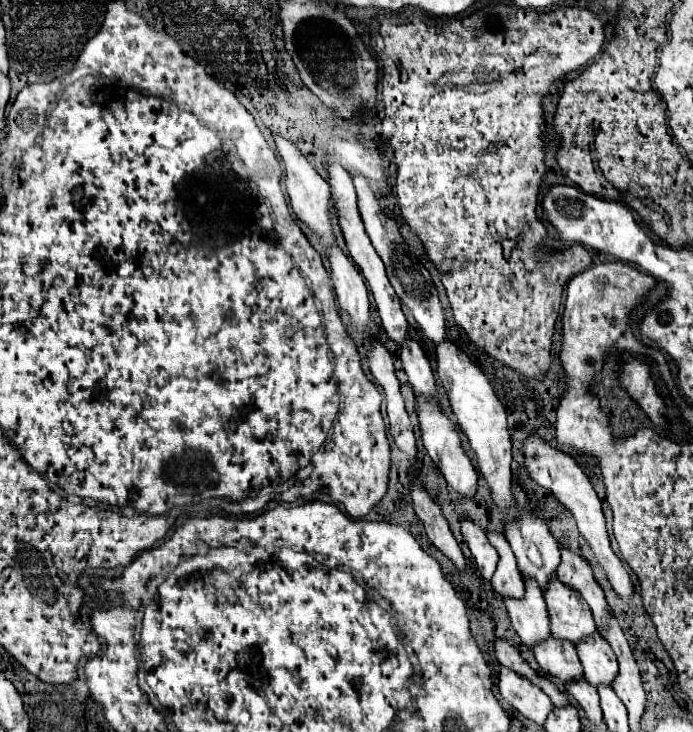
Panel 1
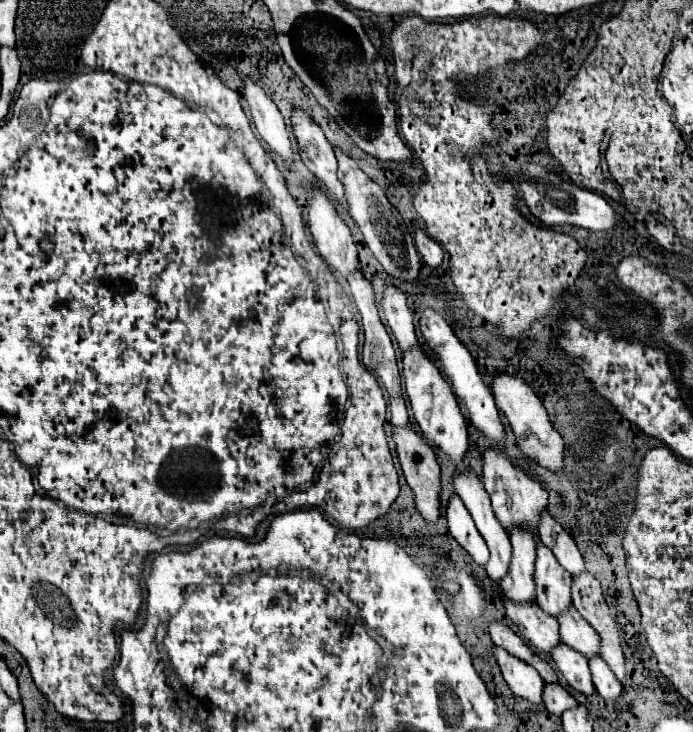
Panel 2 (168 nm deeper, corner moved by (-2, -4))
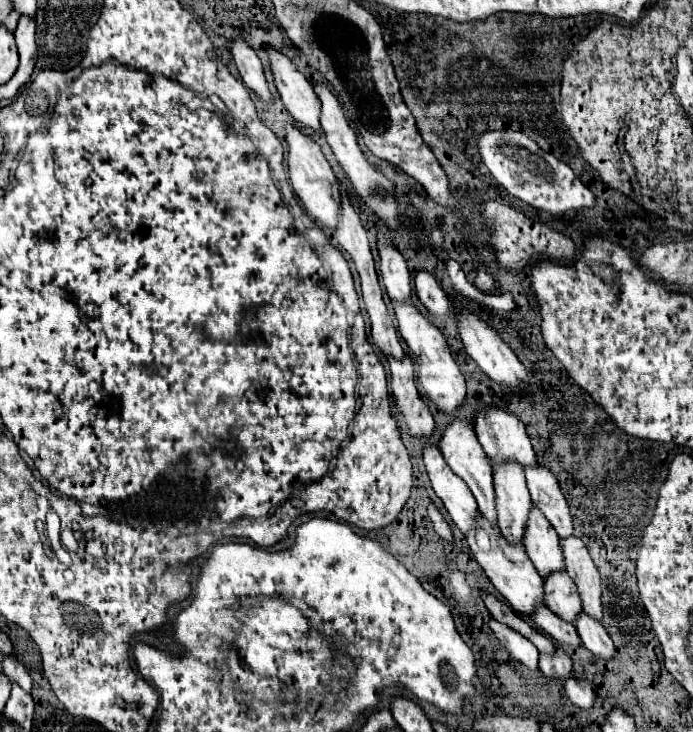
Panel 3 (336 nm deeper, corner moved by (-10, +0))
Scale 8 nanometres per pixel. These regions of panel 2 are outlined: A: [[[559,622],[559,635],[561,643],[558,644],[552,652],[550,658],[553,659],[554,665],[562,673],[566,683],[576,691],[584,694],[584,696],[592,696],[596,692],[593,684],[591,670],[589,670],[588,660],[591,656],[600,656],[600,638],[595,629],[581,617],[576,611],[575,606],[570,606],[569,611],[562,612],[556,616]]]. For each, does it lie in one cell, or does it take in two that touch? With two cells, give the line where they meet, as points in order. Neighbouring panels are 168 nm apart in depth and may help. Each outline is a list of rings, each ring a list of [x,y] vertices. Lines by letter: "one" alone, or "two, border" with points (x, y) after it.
A: two, border (561, 643), (568, 644), (588, 659)

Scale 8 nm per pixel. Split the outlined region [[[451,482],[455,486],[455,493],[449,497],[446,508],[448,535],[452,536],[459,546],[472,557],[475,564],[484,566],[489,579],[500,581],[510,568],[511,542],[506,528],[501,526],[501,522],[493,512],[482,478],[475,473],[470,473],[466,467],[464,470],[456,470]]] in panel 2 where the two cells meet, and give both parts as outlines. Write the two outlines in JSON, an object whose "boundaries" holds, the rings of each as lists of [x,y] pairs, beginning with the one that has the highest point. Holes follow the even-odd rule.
{"boundaries":[[[[466,467],[464,470],[456,470],[451,482],[455,486],[455,494],[463,501],[489,549],[489,562],[487,562],[487,565],[484,565],[484,571],[489,579],[500,581],[501,578],[506,576],[507,570],[510,568],[512,554],[511,542],[506,528],[501,526],[501,522],[499,522],[499,519],[495,516],[495,512],[493,512],[491,500],[487,490],[483,486],[482,478],[475,475],[475,473],[470,473]]],[[[453,493],[449,497],[446,509],[448,535],[452,536],[459,546],[472,557],[475,564],[487,565],[490,556],[489,549],[463,501]]]]}

